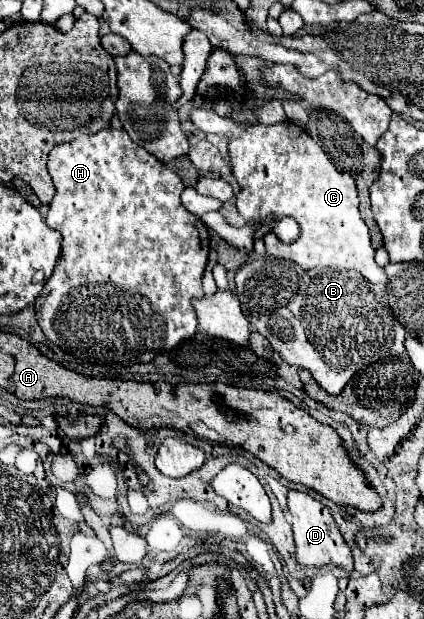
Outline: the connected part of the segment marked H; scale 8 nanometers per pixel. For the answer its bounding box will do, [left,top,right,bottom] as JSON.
[35,128,209,378]

